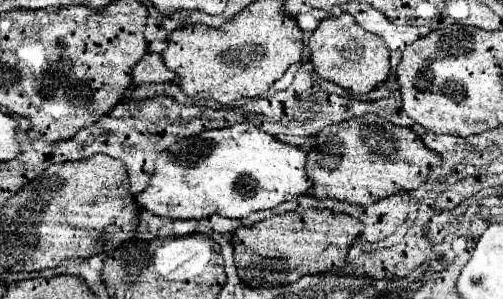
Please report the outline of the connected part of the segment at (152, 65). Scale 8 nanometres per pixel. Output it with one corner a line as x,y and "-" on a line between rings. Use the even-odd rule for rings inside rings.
144,54
144,58
136,64
134,74
132,74
134,86
166,84
166,82
174,82
174,80
176,80
176,74
172,70
164,68
160,54

